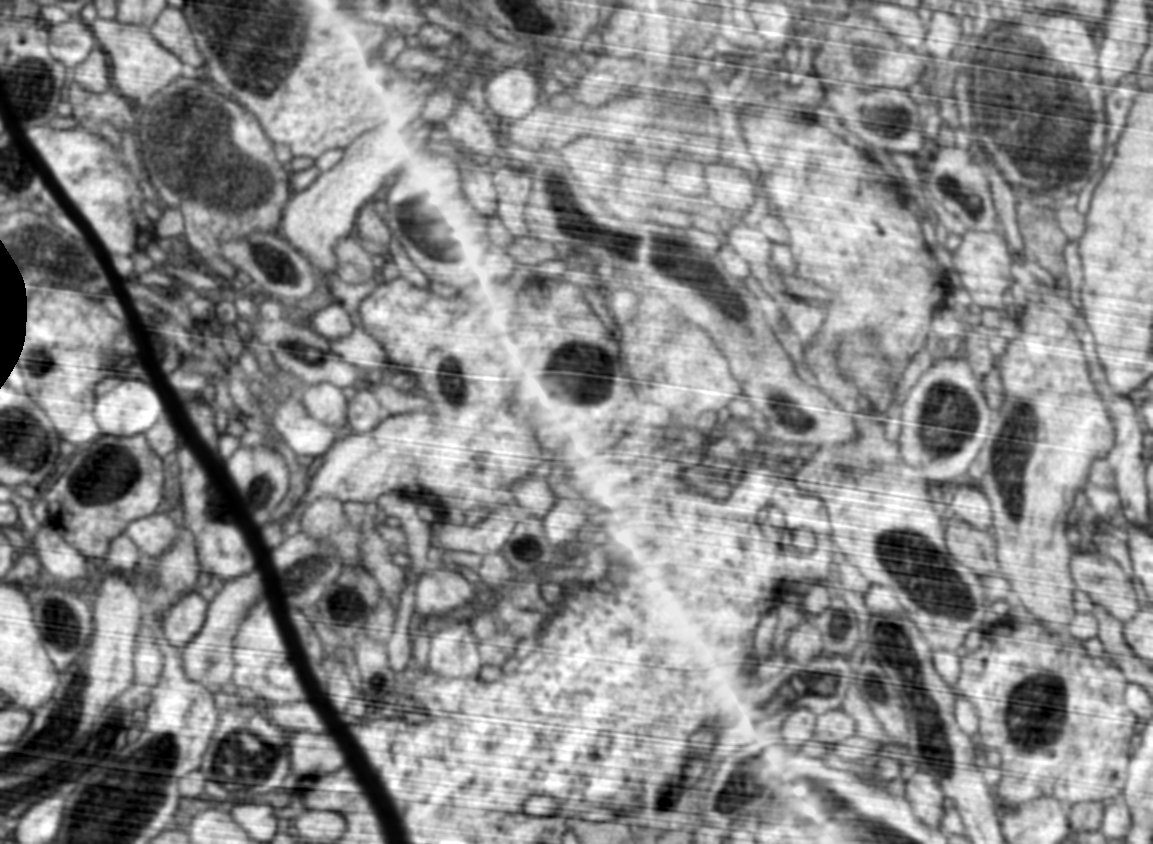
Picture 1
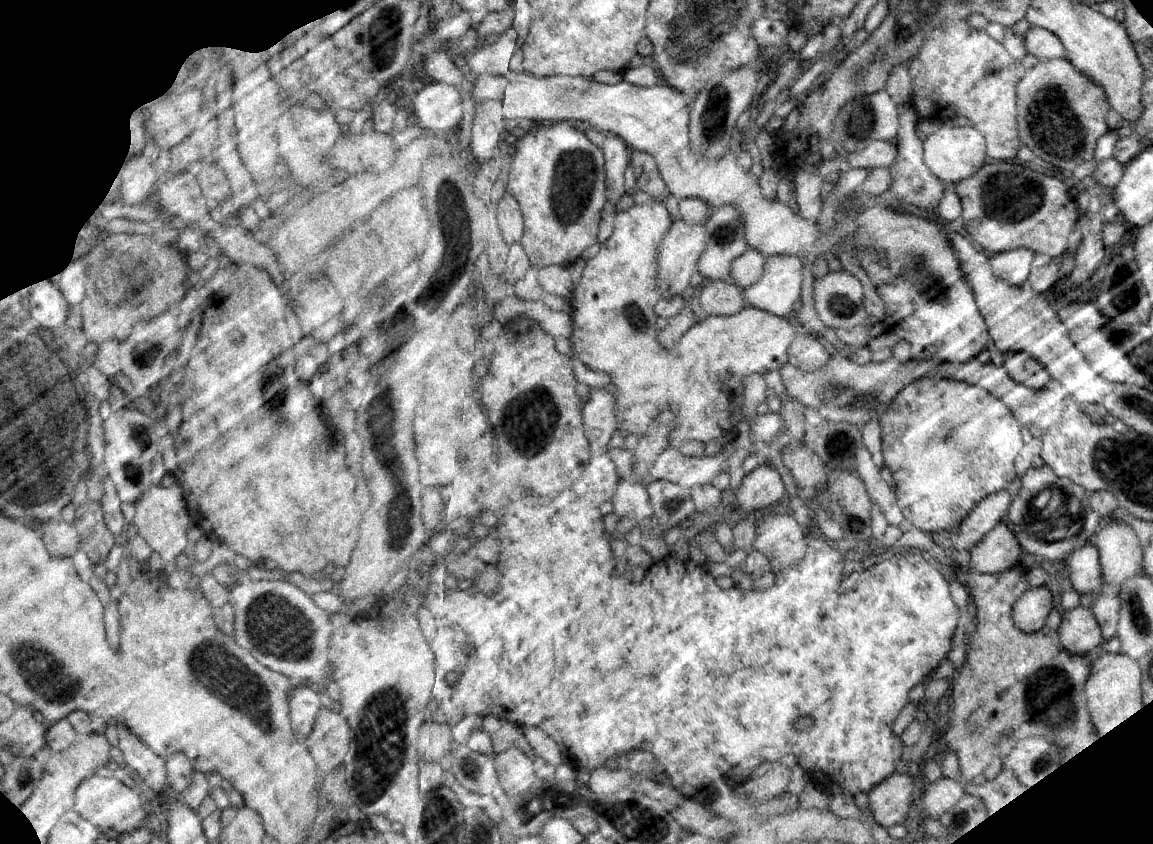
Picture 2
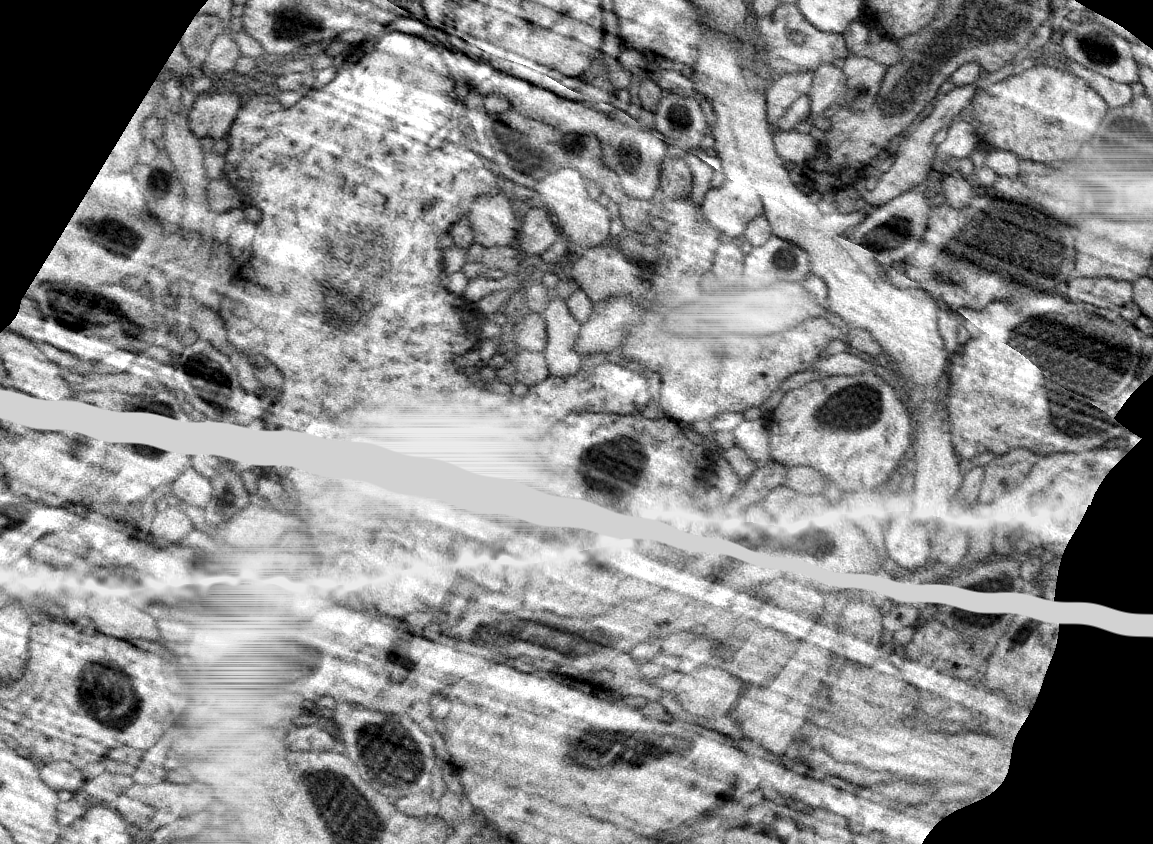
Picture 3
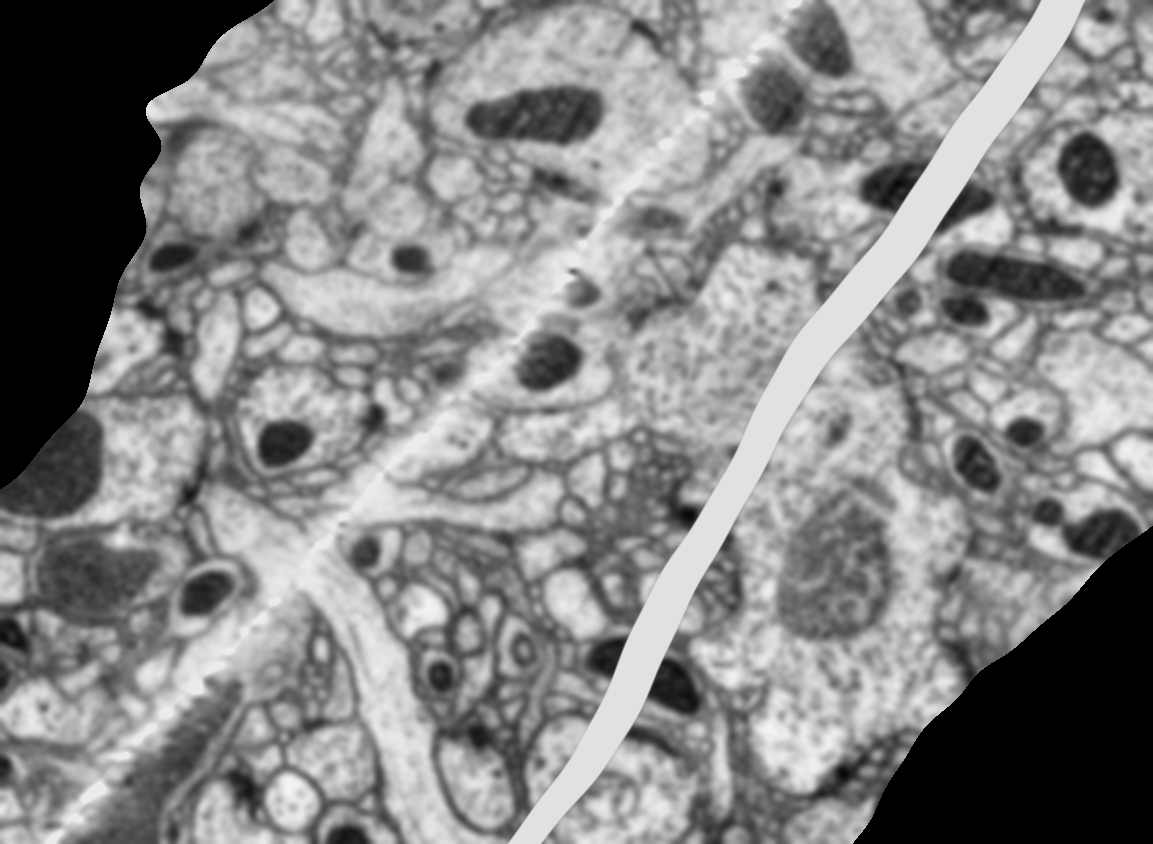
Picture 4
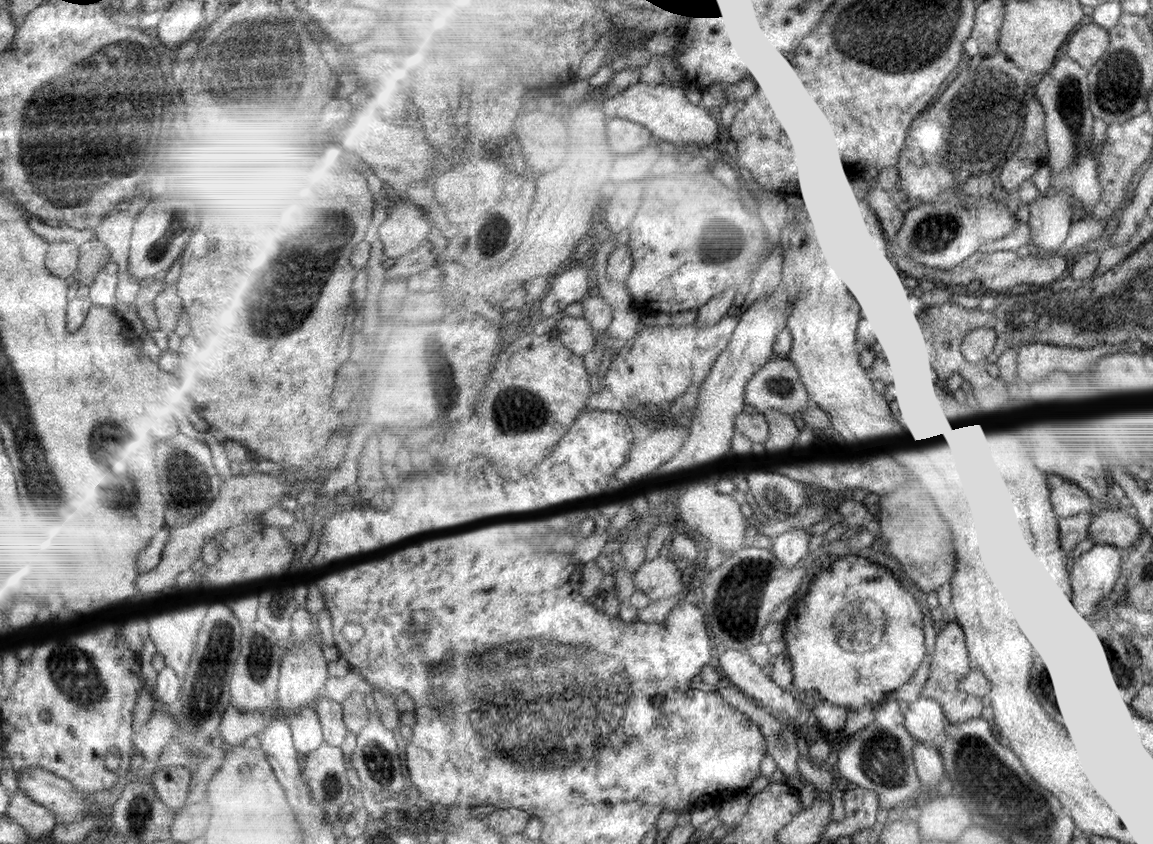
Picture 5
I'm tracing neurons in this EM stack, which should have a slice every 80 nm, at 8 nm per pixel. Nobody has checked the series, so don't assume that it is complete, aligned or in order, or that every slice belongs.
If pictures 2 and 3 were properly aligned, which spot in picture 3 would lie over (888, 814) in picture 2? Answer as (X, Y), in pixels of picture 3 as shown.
(203, 116)

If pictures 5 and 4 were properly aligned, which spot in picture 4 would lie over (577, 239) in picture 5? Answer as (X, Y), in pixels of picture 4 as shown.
(368, 333)

